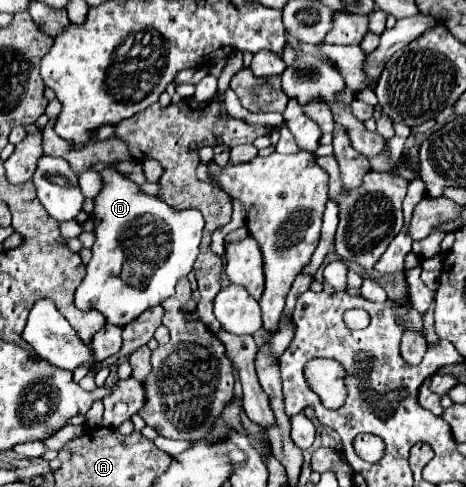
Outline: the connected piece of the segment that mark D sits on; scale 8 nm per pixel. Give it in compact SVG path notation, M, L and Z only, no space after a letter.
M109 162L101 172L103 188L93 200L93 214L91 220L95 224L95 244L93 244L93 256L87 264L87 276L77 288L75 302L77 306L93 306L97 308L109 324L127 326L131 320L141 316L145 310L161 304L163 300L171 298L175 294L177 282L187 276L193 268L193 262L199 254L199 242L201 242L201 230L203 230L203 216L199 210L175 210L169 204L165 204L159 196L145 194L139 184L135 184L131 178L123 176L117 170L119 162Z

